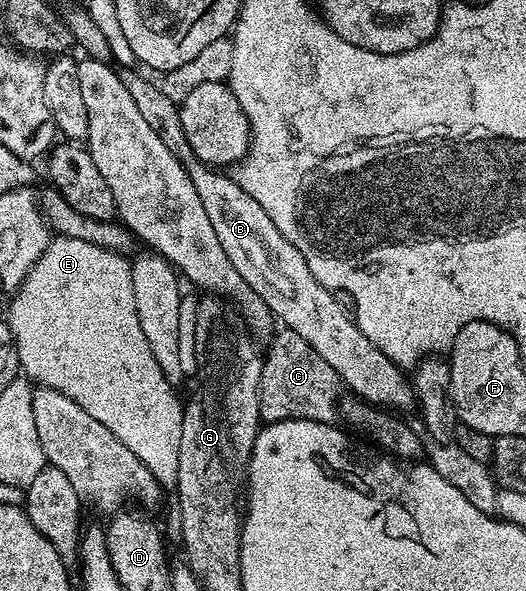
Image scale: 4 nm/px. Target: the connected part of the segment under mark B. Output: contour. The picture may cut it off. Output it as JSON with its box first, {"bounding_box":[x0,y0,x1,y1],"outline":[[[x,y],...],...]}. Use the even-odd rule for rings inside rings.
{"bounding_box":[118,66,416,411],"outline":[[[121,66],[118,73],[119,81],[129,90],[130,97],[134,99],[134,105],[142,117],[149,122],[166,149],[169,149],[174,159],[185,169],[231,265],[250,285],[250,289],[266,302],[277,320],[284,327],[294,329],[306,340],[334,369],[341,382],[355,392],[353,394],[359,400],[374,407],[394,411],[410,406],[413,408],[416,400],[411,380],[405,378],[405,372],[373,345],[372,339],[360,329],[349,310],[347,313],[333,296],[335,294],[317,281],[311,262],[294,246],[291,239],[281,233],[273,218],[266,213],[266,209],[263,209],[250,193],[246,193],[236,183],[235,178],[217,173],[202,162],[190,148],[185,139],[185,130],[182,129],[179,106],[166,96],[161,86],[155,86],[148,78],[141,77],[136,70]]]}

